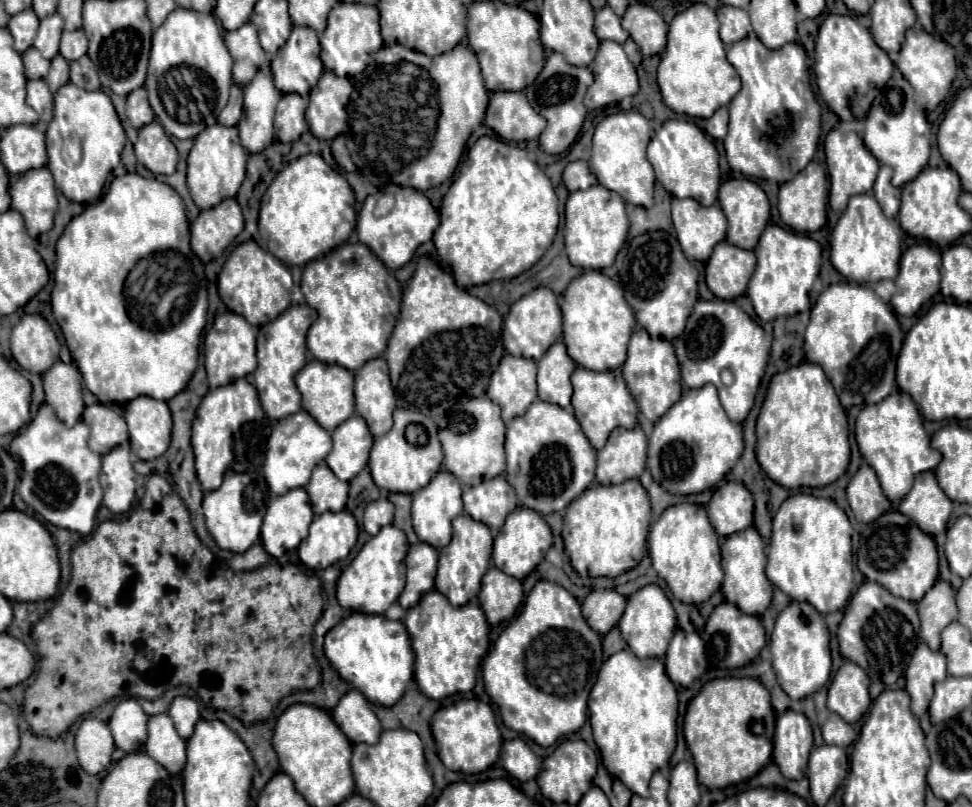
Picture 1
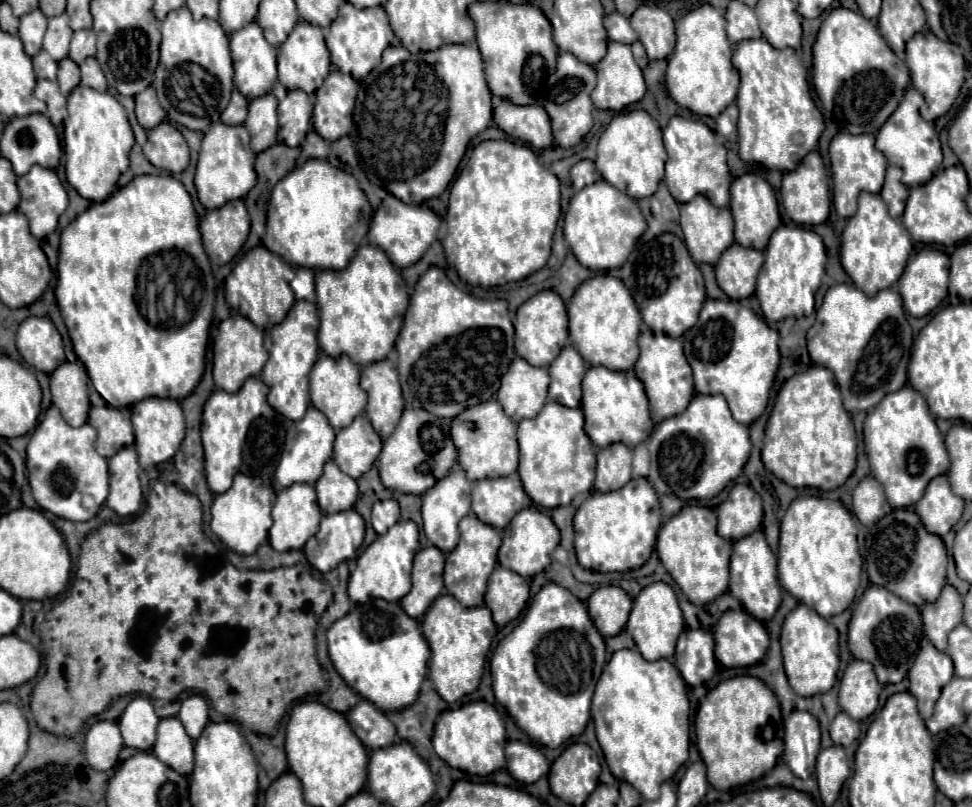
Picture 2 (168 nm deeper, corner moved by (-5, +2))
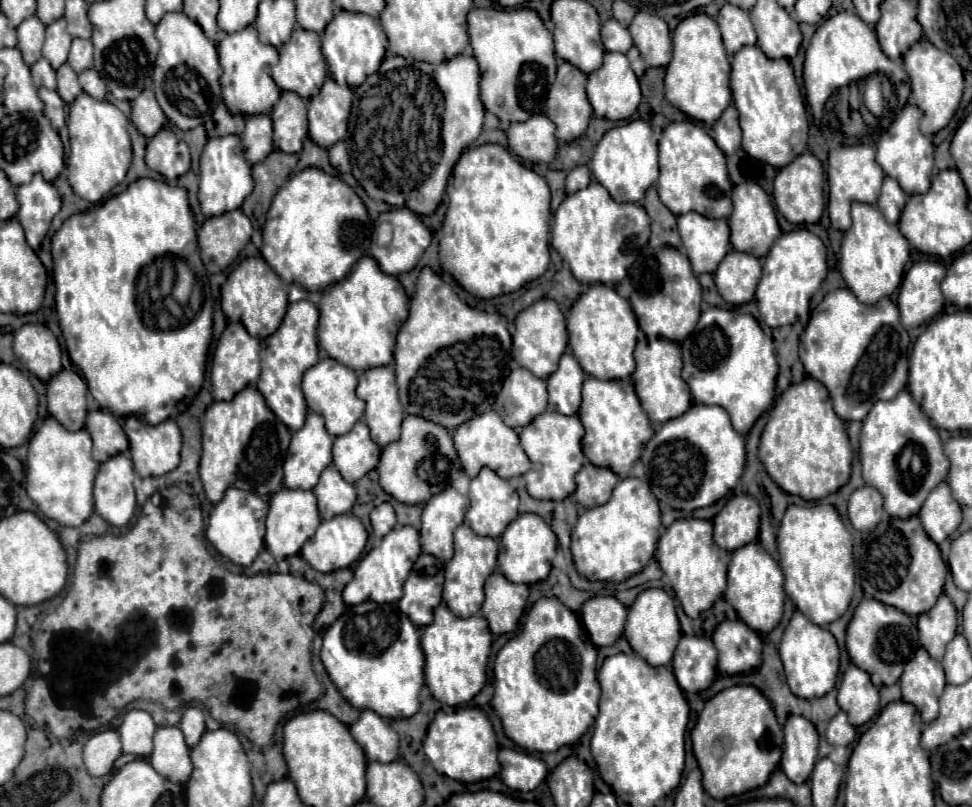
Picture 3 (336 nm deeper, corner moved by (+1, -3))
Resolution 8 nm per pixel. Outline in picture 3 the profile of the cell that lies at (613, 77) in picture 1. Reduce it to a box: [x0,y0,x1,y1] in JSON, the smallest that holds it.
[587,53,641,121]

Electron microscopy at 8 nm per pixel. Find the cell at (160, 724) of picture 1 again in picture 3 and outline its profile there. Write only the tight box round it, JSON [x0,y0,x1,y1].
[149,727,193,783]

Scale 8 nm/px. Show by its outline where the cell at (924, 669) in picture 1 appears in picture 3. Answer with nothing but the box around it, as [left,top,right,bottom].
[899,647,945,723]

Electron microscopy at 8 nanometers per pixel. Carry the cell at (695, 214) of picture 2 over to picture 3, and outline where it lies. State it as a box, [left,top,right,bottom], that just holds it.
[677,211,731,275]

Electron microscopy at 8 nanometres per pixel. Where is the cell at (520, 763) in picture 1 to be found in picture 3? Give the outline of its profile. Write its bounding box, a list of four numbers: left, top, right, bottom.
[499,749,547,791]

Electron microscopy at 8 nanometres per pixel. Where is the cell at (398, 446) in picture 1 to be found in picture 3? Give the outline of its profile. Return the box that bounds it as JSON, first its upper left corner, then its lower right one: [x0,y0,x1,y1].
[377,415,455,505]

